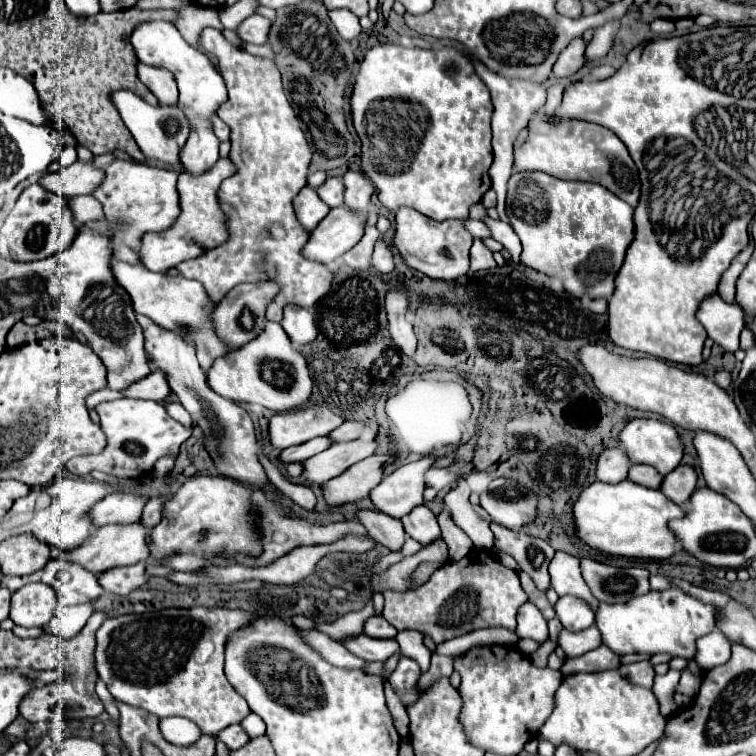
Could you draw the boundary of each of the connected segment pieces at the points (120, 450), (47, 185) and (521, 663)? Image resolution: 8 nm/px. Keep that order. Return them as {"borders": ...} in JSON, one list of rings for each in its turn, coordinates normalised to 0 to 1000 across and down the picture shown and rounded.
{"borders":[[[[149,529],[134,532],[126,537],[134,569],[142,574],[142,590],[134,601],[126,603],[99,603],[89,611],[89,622],[99,630],[115,630],[123,622],[134,622],[149,627],[155,632],[184,632],[202,622],[210,606],[231,606],[237,601],[237,590],[253,577],[253,566],[242,563],[239,558],[229,556],[216,534],[197,532],[197,529]]],[[[102,190],[102,204],[104,212],[99,217],[83,220],[78,230],[60,228],[52,235],[52,243],[60,251],[70,251],[81,257],[86,265],[94,265],[97,259],[107,259],[107,257],[123,257],[123,251],[134,243],[139,228],[118,220],[123,204],[112,193]]],[[[631,854],[620,862],[602,868],[602,886],[610,892],[610,958],[620,981],[642,995],[652,997],[689,997],[694,981],[708,976],[713,960],[731,942],[731,918],[742,905],[745,892],[729,884],[708,884],[697,865],[684,857],[668,854]]]]}

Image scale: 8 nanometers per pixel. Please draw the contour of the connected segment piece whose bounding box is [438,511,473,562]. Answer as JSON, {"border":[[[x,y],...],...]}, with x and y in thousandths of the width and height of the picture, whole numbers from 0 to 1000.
{"border":[[[585,676],[579,683],[586,714],[591,717],[594,743],[607,743],[626,728],[626,717],[618,712],[612,701],[602,696],[595,680]]]}

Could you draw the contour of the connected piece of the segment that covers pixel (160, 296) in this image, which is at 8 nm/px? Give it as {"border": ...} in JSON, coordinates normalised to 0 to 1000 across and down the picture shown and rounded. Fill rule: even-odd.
{"border":[[[147,344],[147,357],[149,357],[149,368],[152,373],[173,392],[176,399],[176,410],[181,415],[197,418],[202,426],[208,426],[210,431],[221,434],[221,437],[245,437],[245,431],[255,431],[255,450],[261,458],[261,476],[266,481],[266,487],[274,492],[276,484],[282,484],[282,479],[292,471],[300,468],[300,458],[282,442],[279,437],[279,413],[282,413],[282,402],[274,397],[274,389],[269,384],[269,378],[258,370],[247,370],[242,365],[221,365],[221,362],[205,362],[192,357],[187,349],[168,349],[160,344]]]}

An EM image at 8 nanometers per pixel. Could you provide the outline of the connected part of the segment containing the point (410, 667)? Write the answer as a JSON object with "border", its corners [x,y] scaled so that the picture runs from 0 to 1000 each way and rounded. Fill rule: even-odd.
{"border":[[[530,868],[522,889],[515,894],[515,902],[517,902],[520,913],[525,918],[530,918],[530,926],[533,926],[536,934],[541,934],[552,923],[549,902],[552,902],[554,892],[557,892],[557,884],[552,881],[552,876],[546,876],[544,870]]]}

